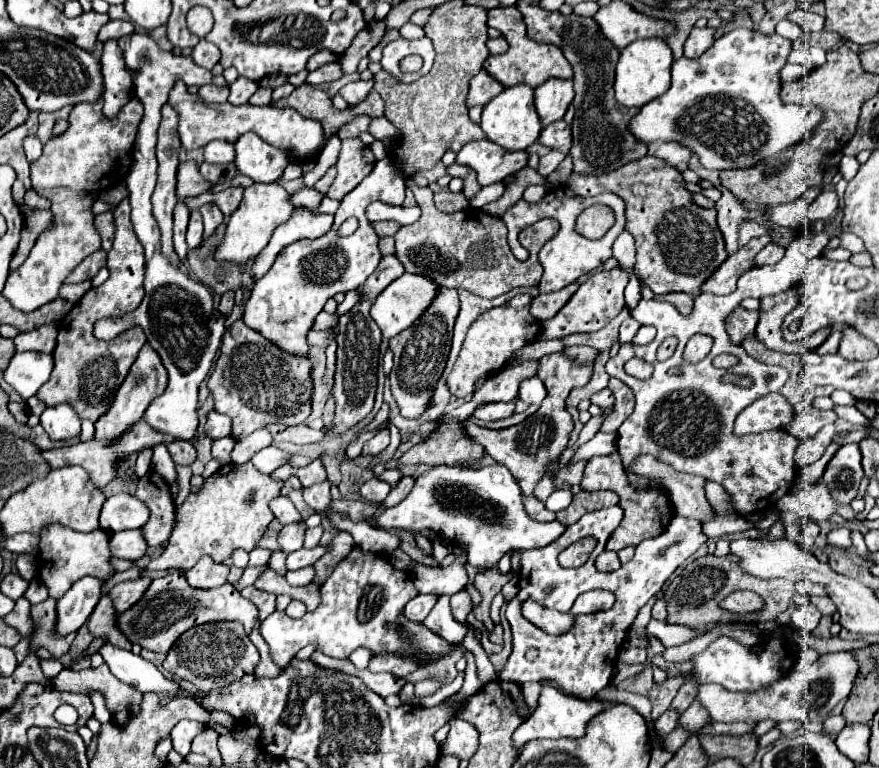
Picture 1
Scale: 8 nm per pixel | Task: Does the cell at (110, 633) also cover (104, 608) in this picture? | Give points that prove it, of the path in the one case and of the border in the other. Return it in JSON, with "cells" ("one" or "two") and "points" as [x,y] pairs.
{"cells":"one","points":[[108,620]]}

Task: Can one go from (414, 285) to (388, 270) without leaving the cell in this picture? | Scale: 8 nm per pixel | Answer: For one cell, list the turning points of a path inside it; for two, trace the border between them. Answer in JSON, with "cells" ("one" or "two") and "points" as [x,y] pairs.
{"cells":"two","points":[[372,301],[375,301],[375,298],[393,280],[402,276],[406,271]]}

